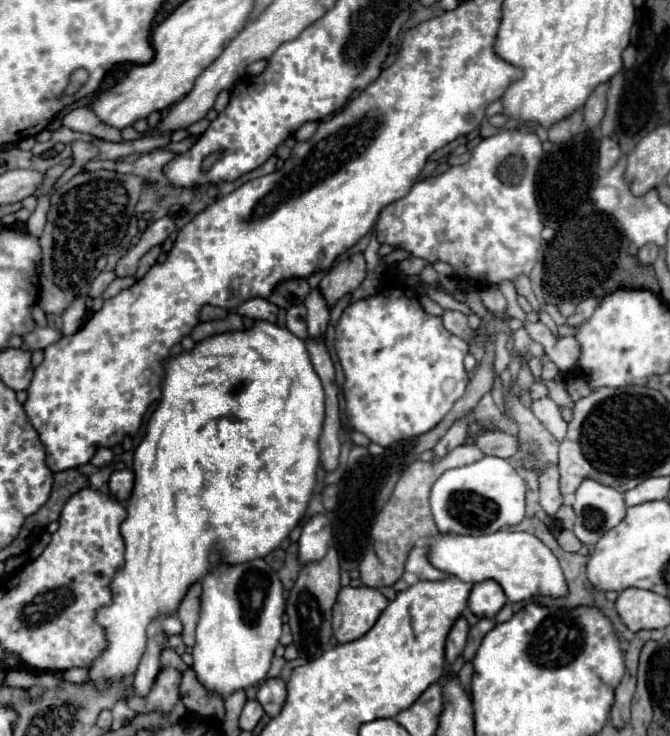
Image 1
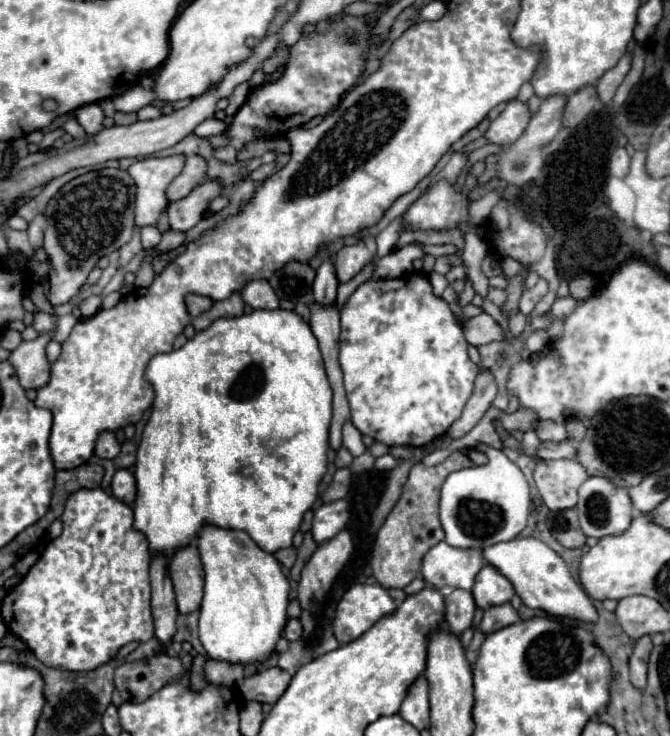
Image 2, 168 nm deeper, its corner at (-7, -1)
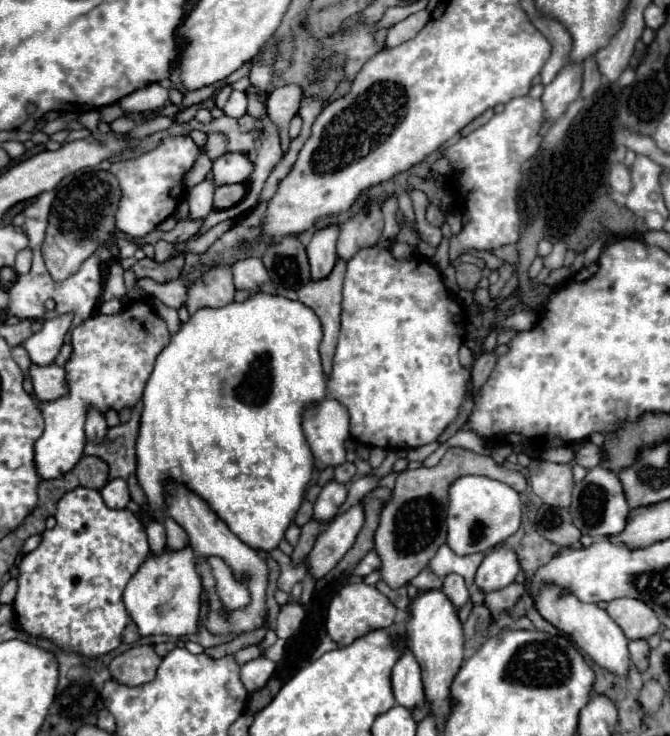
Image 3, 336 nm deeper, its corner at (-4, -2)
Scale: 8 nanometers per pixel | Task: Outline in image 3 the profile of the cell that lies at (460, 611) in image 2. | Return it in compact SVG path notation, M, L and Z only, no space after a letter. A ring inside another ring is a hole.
M447 574L443 580L443 588L441 588L449 600L455 604L455 608L461 608L467 600L469 600L469 592L465 586L465 580L459 574Z

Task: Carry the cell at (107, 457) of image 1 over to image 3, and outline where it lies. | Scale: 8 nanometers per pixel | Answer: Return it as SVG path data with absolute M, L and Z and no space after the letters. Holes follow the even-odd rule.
M89 408L87 410L87 416L85 416L85 432L87 432L87 438L93 440L93 442L101 442L105 438L105 430L107 430L105 416L97 408Z

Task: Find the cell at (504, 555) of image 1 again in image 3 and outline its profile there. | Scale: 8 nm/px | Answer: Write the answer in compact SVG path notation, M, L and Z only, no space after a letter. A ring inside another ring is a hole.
M545 586L537 594L537 610L539 614L551 622L557 630L569 634L573 642L603 670L625 678L629 674L631 658L625 642L623 630L615 624L615 620L609 618L605 610L601 610L597 604L583 604L575 596L559 596L557 586Z

